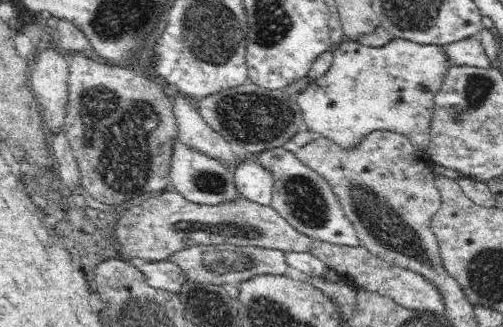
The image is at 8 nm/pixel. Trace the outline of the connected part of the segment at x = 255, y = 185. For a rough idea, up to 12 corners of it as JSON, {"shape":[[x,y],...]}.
{"shape":[[256,156],[232,172],[241,197],[271,206],[273,173]]}

